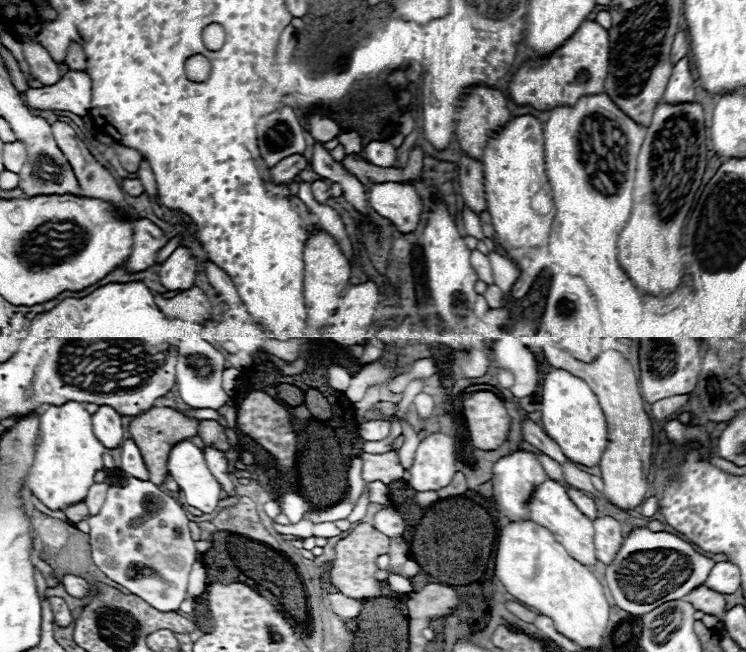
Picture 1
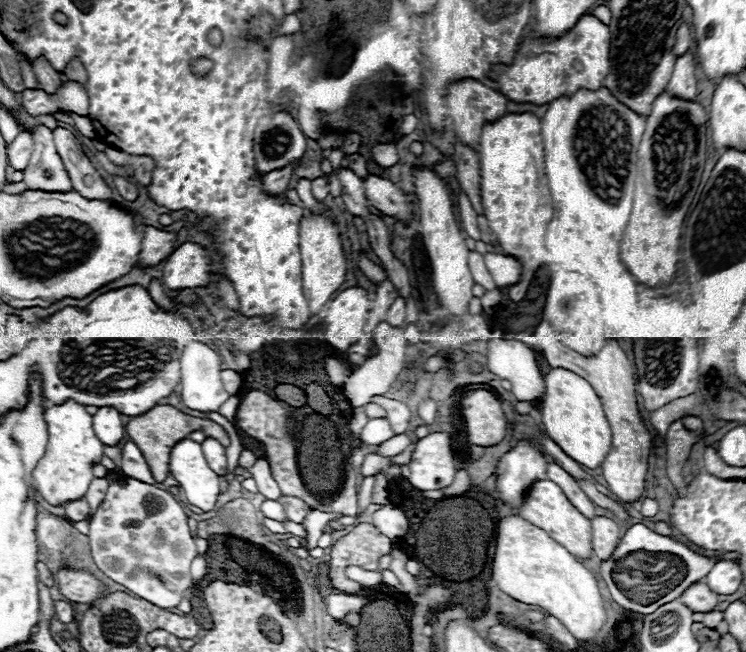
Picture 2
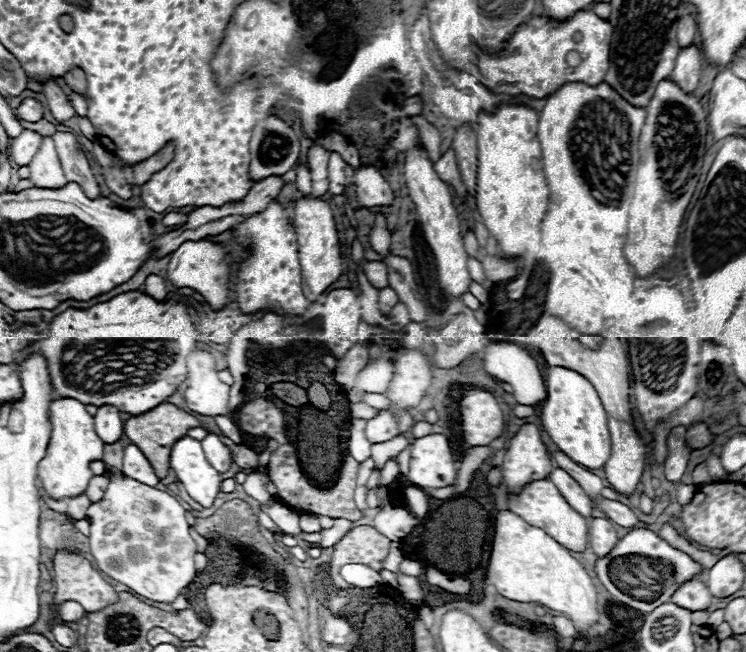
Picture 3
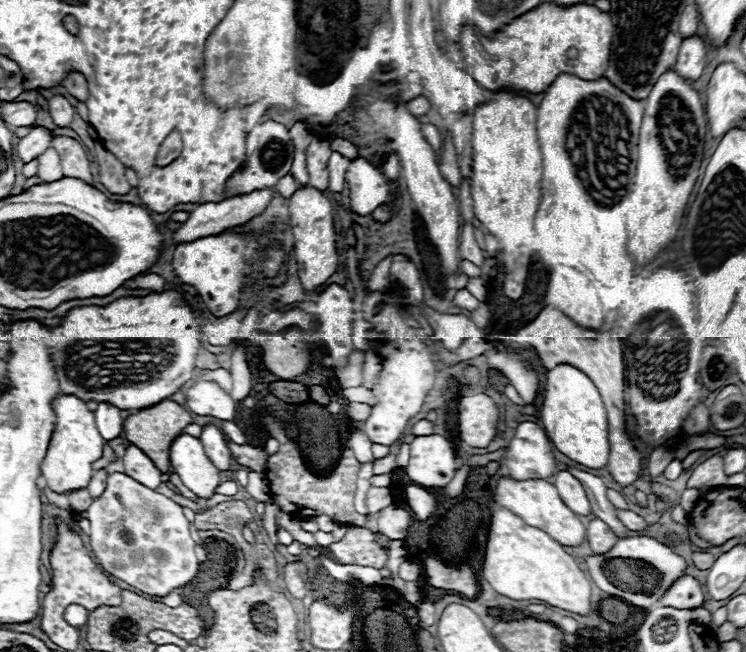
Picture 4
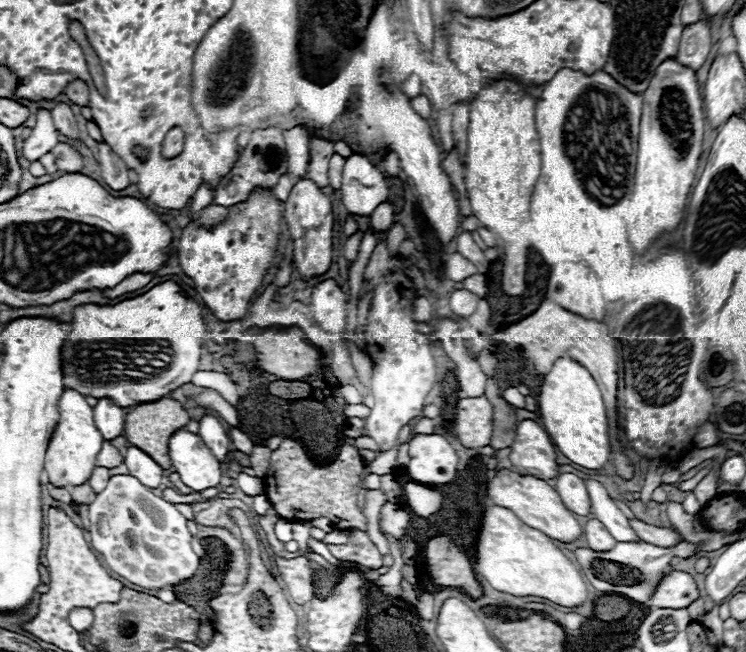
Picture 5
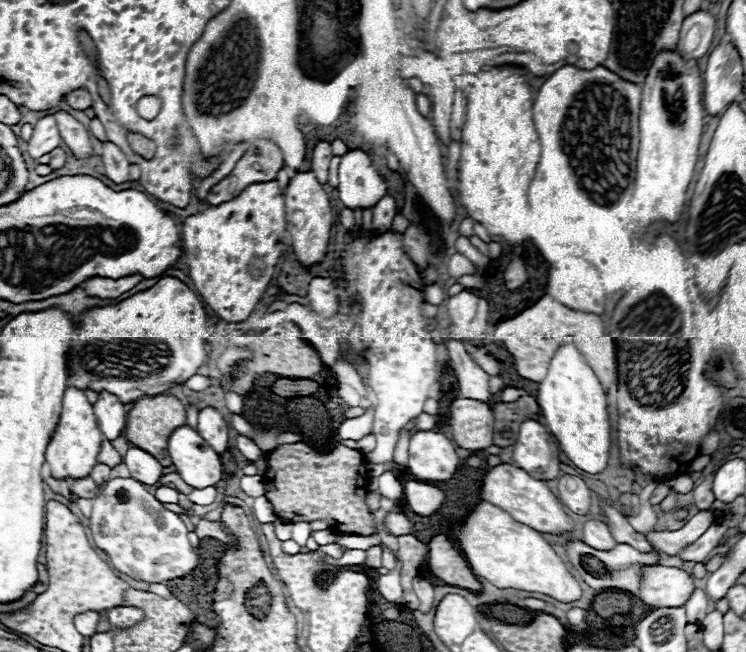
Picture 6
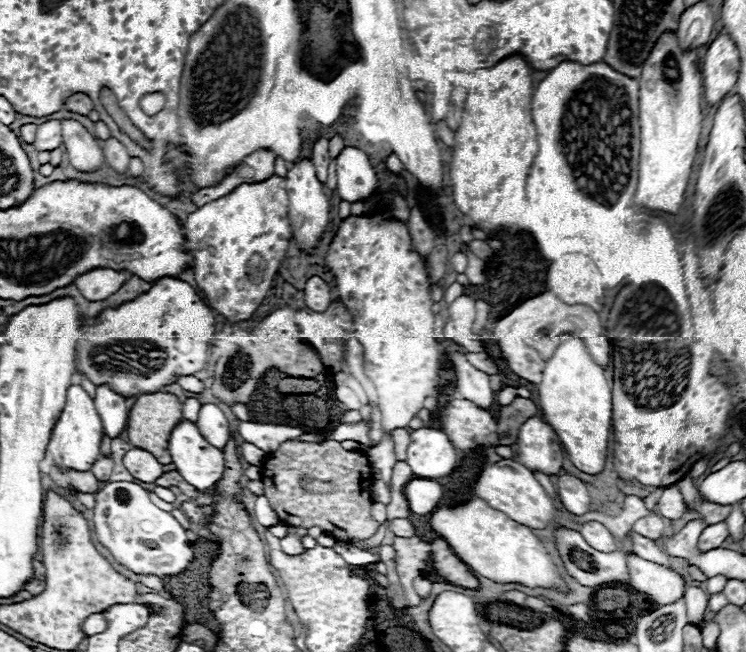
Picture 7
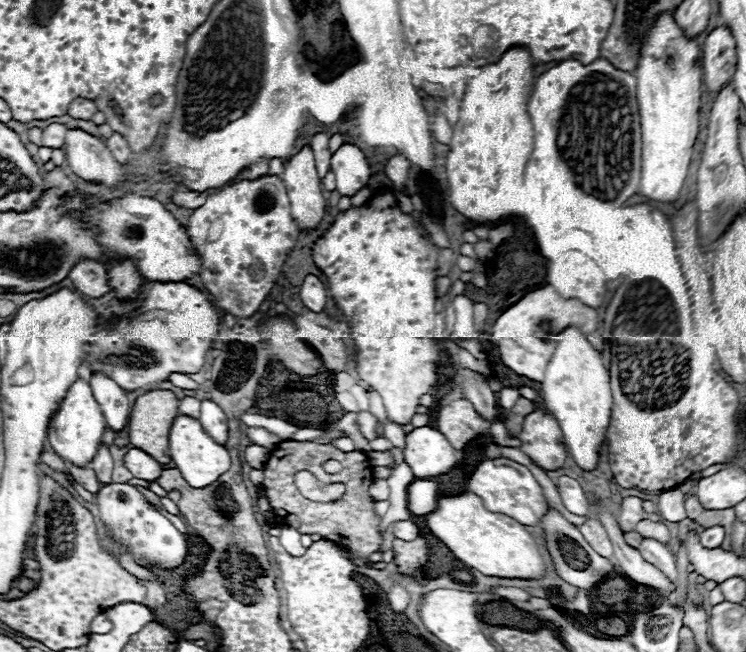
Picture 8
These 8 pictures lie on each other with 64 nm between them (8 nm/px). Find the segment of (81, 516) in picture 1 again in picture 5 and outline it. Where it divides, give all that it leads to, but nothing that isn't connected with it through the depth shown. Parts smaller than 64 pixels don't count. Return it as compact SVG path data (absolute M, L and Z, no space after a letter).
M88 482L82 484L82 486L70 486L68 492L70 492L74 504L90 504L96 498L96 494L90 490Z

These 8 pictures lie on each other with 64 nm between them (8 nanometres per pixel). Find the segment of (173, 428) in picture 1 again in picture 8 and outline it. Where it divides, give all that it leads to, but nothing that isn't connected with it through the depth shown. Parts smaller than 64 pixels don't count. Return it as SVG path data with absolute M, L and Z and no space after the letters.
M152 390L142 396L138 396L130 418L128 418L128 428L130 428L130 444L134 448L146 450L154 460L160 464L170 462L170 452L168 452L168 434L174 424L174 418L178 416L178 404L180 400L174 396L170 390Z

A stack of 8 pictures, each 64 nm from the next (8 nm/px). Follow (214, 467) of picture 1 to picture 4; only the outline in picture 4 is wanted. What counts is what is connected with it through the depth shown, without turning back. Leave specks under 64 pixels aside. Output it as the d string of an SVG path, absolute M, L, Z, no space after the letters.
M204 426L200 440L202 440L206 456L212 460L212 464L218 470L228 470L232 456L230 456L226 436L222 434L222 430L218 430L216 426Z

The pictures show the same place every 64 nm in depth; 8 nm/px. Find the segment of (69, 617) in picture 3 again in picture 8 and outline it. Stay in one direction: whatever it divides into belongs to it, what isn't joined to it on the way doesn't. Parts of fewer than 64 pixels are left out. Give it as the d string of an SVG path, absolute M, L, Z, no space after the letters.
M98 614L98 616L90 622L90 632L92 632L92 634L106 634L110 628L112 628L112 622L110 622L104 614Z

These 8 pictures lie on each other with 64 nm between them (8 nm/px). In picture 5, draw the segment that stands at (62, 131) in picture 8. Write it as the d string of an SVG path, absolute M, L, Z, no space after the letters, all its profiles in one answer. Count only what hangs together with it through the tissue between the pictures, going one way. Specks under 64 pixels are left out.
M40 108L38 110L38 122L32 128L30 136L24 140L22 146L22 156L30 162L38 160L46 152L50 152L58 144L58 130L52 124L52 116L48 110Z

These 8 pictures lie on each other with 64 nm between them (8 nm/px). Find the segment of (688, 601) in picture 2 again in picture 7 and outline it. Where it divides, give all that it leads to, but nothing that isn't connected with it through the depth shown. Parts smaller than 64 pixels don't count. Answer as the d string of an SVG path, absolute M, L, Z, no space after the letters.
M636 554L630 556L630 578L632 588L646 594L658 606L674 604L686 592L686 582L680 572L642 560Z

